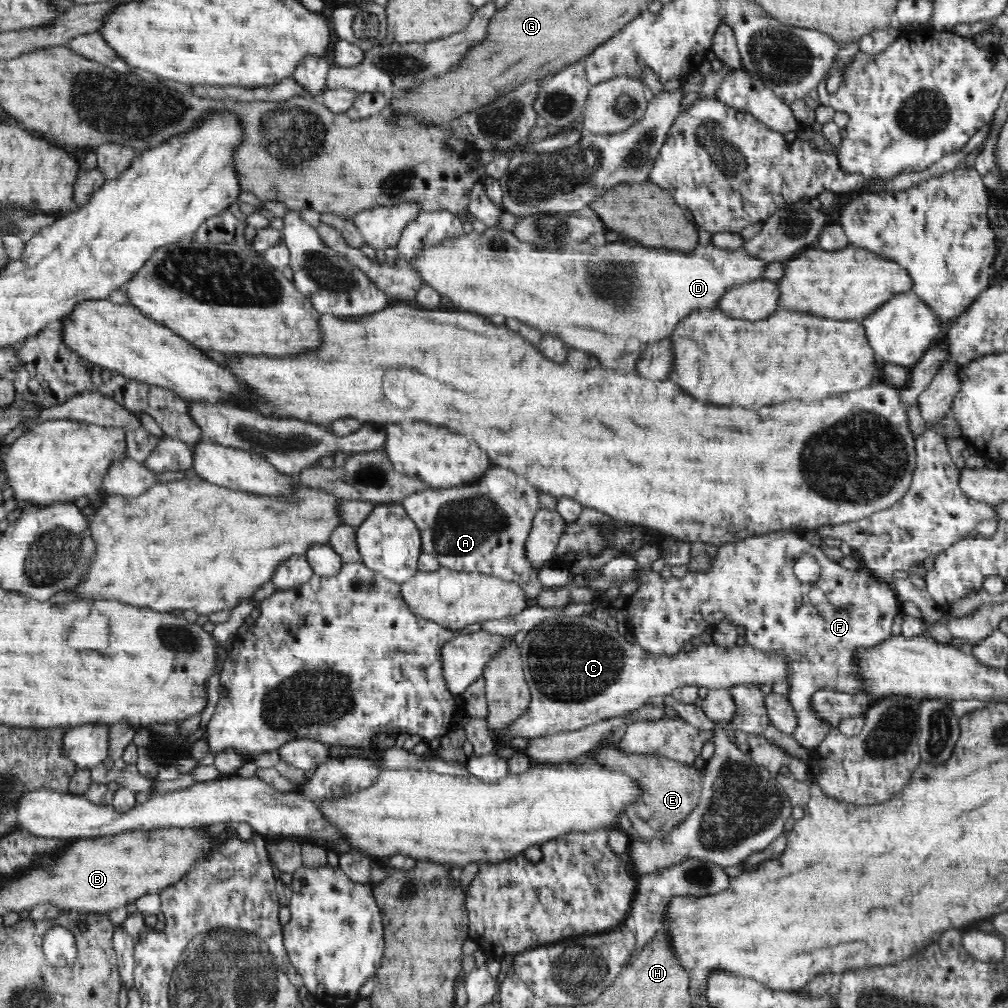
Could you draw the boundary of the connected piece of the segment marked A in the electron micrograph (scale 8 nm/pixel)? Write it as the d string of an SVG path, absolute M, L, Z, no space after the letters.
M502 466L488 467L486 473L471 485L452 488L430 487L409 494L400 503L420 531L422 553L436 557L441 567L458 572L484 573L506 582L533 582L539 577L539 570L532 567L524 552L524 542L540 509L540 490L524 477Z

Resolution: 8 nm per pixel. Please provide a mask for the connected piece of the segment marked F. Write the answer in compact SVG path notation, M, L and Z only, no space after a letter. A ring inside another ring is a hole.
M774 531L744 538L740 542L719 545L709 571L688 571L684 578L674 576L669 582L662 579L660 572L640 574L638 582L642 582L642 586L629 598L625 627L634 634L631 640L646 653L664 656L680 653L686 642L703 632L711 632L720 622L726 621L732 622L733 626L738 624L738 627L746 628L747 645L754 650L780 657L786 654L792 664L792 690L788 702L798 720L797 730L793 735L800 746L810 750L815 749L829 733L827 722L823 722L810 707L810 698L824 688L863 695L862 688L866 687L866 682L863 682L862 674L859 674L860 660L856 659L856 654L859 650L870 650L886 642L892 636L894 618L902 613L901 603L890 584L876 579L864 567L848 570L840 566L838 562L828 559L819 545L808 542L800 533L790 531ZM804 554L812 554L821 566L820 580L814 585L826 596L816 607L808 597L813 585L801 582L792 572L794 562ZM636 598L646 598L650 602L644 602L644 606L636 610Z

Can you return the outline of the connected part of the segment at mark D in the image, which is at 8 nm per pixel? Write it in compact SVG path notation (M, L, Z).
M488 227L485 232L478 234L476 231L466 234L466 236L460 236L458 239L446 239L440 245L425 248L422 251L422 256L414 262L416 270L422 274L422 278L430 284L430 287L436 289L436 292L441 295L448 296L460 311L476 312L476 314L491 317L493 314L502 314L506 319L515 318L536 327L543 334L549 333L555 335L559 339L572 349L582 350L593 354L600 360L606 360L608 358L608 366L614 368L614 370L626 370L626 362L622 360L624 358L624 350L610 350L610 342L618 346L626 344L628 338L636 338L640 340L642 348L644 344L650 344L665 338L670 338L672 331L676 328L676 325L680 321L686 318L687 314L695 312L696 309L714 309L717 308L719 302L722 301L724 294L730 288L734 288L736 285L747 284L748 281L755 281L756 279L762 279L762 270L764 270L763 259L752 258L751 254L747 253L744 248L734 250L734 252L728 252L717 248L711 243L708 246L697 246L696 249L691 250L689 253L676 252L676 250L662 249L662 248L644 248L644 246L637 245L631 246L626 244L610 243L605 246L592 246L588 242L576 243L576 244L564 244L568 252L538 252L538 248L532 243L521 242L516 239L516 236L512 235L512 232L506 230L500 230L496 227Z

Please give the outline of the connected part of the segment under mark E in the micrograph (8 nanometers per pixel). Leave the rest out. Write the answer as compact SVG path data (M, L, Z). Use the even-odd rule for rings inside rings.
M608 742L608 747L596 748L595 760L601 766L623 771L639 783L643 793L639 794L639 800L634 805L627 806L626 818L641 838L661 838L668 834L674 826L684 822L700 802L703 773L694 766L656 755L620 752L612 742Z

